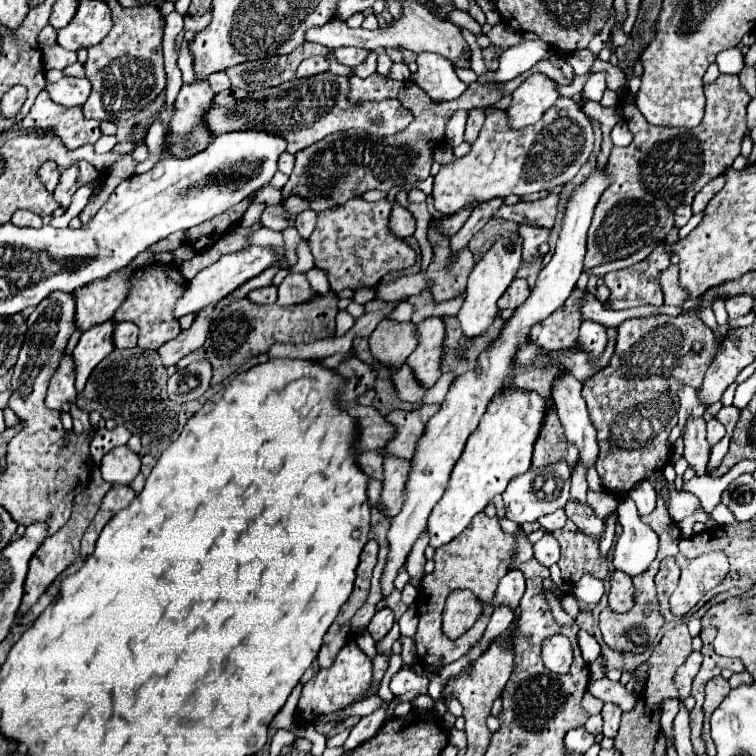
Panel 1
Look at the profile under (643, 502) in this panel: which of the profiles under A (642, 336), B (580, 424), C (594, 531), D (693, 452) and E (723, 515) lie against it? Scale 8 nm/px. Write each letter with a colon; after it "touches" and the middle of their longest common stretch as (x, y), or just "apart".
A: touches (650, 484)
B: apart
C: apart
D: apart
E: apart

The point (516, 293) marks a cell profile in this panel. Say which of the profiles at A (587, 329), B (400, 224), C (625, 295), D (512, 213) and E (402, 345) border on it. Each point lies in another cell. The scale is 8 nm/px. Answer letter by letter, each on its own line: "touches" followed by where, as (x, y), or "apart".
A: apart
B: apart
C: apart
D: apart
E: apart

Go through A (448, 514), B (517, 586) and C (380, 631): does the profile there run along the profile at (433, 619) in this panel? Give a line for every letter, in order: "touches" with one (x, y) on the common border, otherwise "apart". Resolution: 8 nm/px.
A: touches (461, 532)
B: touches (496, 589)
C: apart

